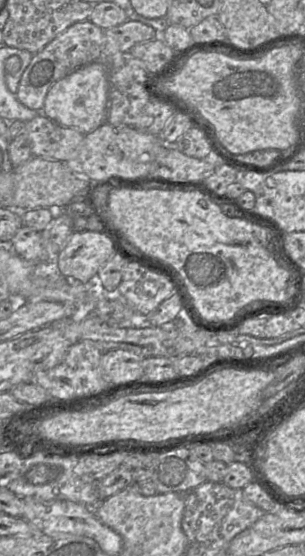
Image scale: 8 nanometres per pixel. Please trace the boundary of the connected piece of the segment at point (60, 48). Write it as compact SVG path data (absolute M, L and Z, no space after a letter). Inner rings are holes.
M89 20L77 22L59 34L41 51L33 54L30 64L22 74L16 93L17 99L29 109L42 112L49 89L71 72L102 60L104 30Z

